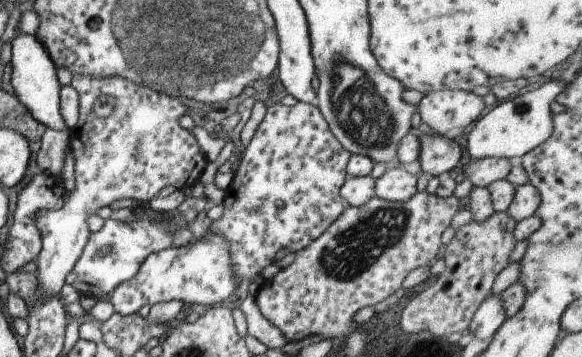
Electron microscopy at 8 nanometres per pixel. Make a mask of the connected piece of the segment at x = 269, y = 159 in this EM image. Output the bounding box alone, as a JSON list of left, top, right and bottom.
[209,101,351,282]

